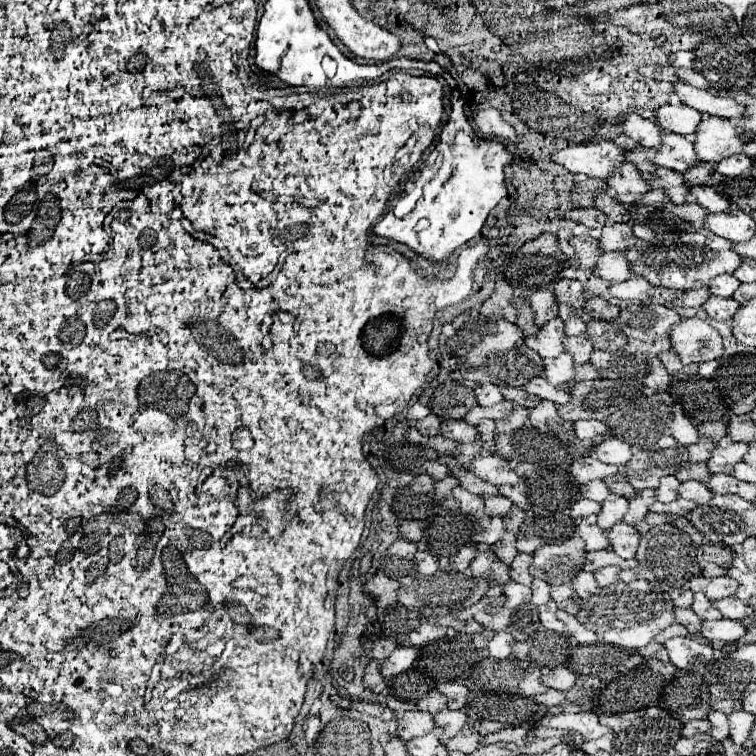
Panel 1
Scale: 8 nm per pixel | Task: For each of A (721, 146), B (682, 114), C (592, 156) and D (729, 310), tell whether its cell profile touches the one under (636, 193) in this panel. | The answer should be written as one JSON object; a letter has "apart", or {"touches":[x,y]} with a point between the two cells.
{"A":"apart","B":"apart","C":{"touches":[614,172]},"D":"apart"}

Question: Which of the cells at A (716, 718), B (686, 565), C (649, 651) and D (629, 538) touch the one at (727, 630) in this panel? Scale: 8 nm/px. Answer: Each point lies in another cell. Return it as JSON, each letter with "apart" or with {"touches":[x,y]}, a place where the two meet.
{"A":"apart","B":"apart","C":"apart","D":"apart"}

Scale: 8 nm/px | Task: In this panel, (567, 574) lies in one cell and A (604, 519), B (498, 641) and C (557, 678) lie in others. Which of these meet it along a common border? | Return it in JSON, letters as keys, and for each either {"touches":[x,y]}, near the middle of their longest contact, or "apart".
{"A":"apart","B":"apart","C":"apart"}

